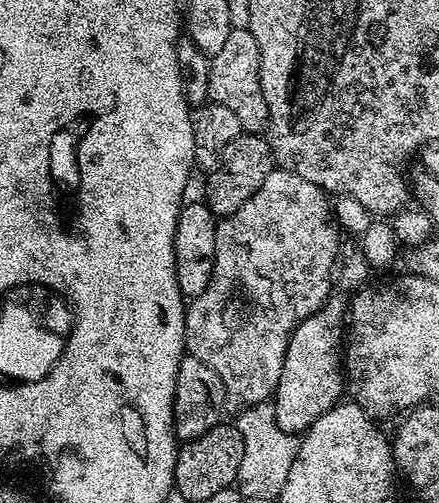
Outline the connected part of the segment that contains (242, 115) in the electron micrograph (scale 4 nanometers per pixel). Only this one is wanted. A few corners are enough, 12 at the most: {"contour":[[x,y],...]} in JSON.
{"contour":[[233,27],[210,60],[211,100],[243,132],[268,124],[258,43]]}

